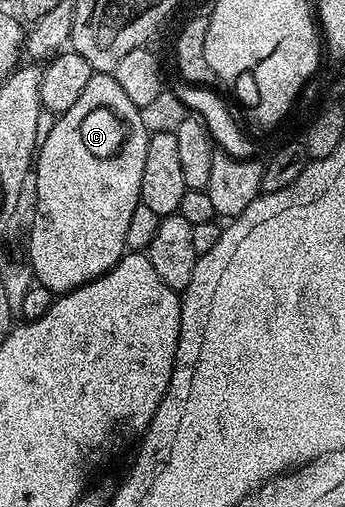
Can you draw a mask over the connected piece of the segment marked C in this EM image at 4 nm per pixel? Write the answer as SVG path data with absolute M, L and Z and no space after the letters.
M95 73L92 74L89 85L85 85L85 90L81 97L77 97L77 102L67 110L64 115L58 116L49 129L49 133L38 144L37 154L33 160L33 187L35 183L35 216L31 219L31 240L27 243L26 258L31 264L34 278L38 286L47 287L56 293L66 293L76 291L81 285L101 277L106 271L113 270L120 259L127 251L127 242L125 241L125 232L129 229L129 220L133 217L133 209L141 202L139 194L141 193L141 172L145 170L145 149L149 132L147 126L143 124L143 112L140 107L133 105L129 101L129 96L125 94L121 85L117 85L114 74Z

